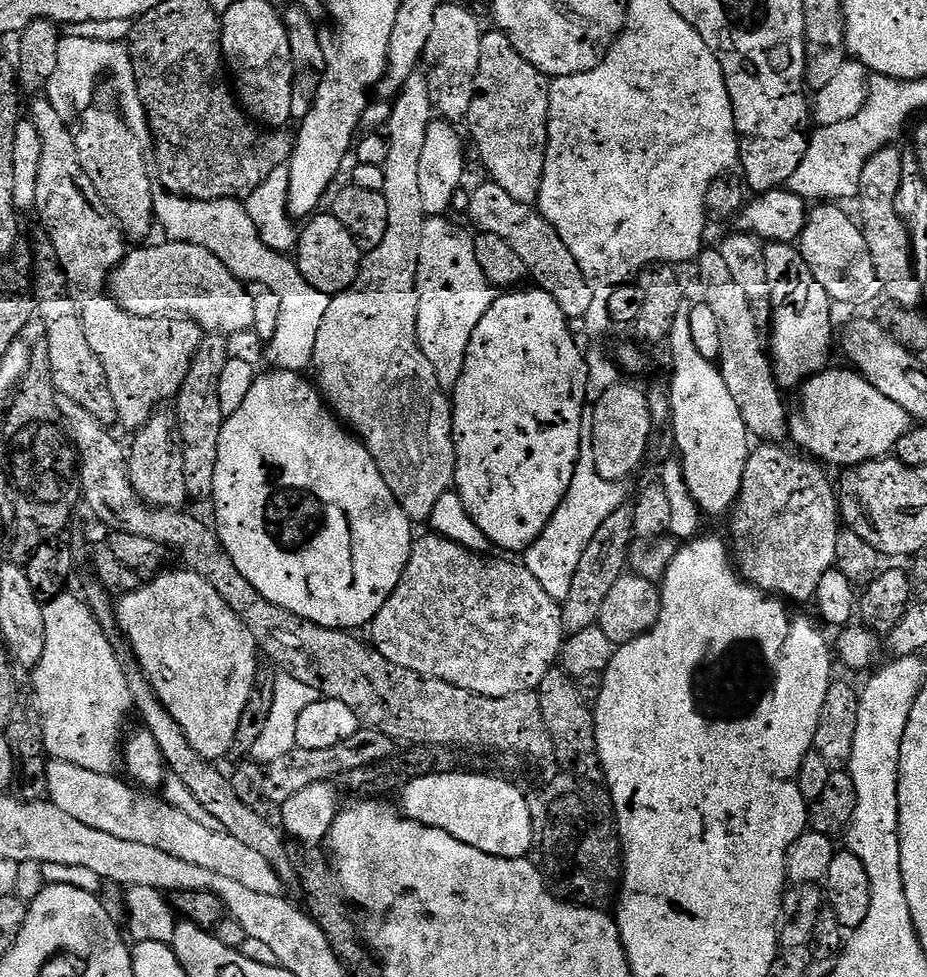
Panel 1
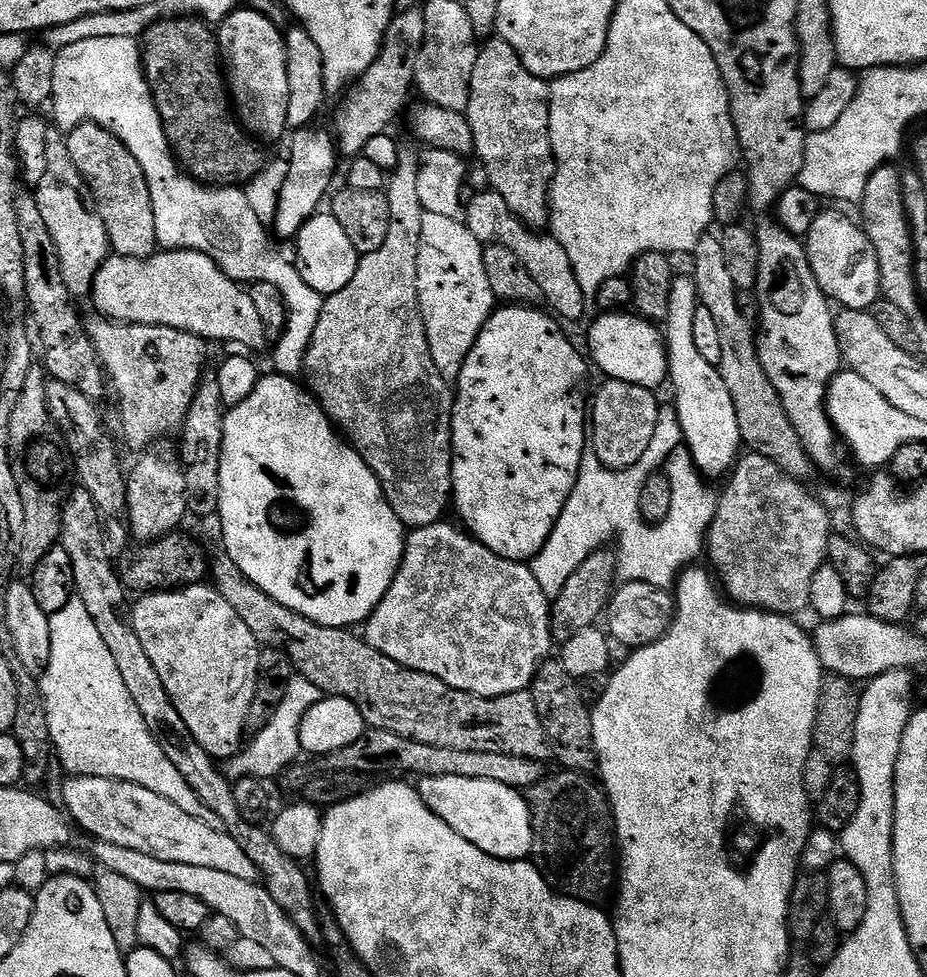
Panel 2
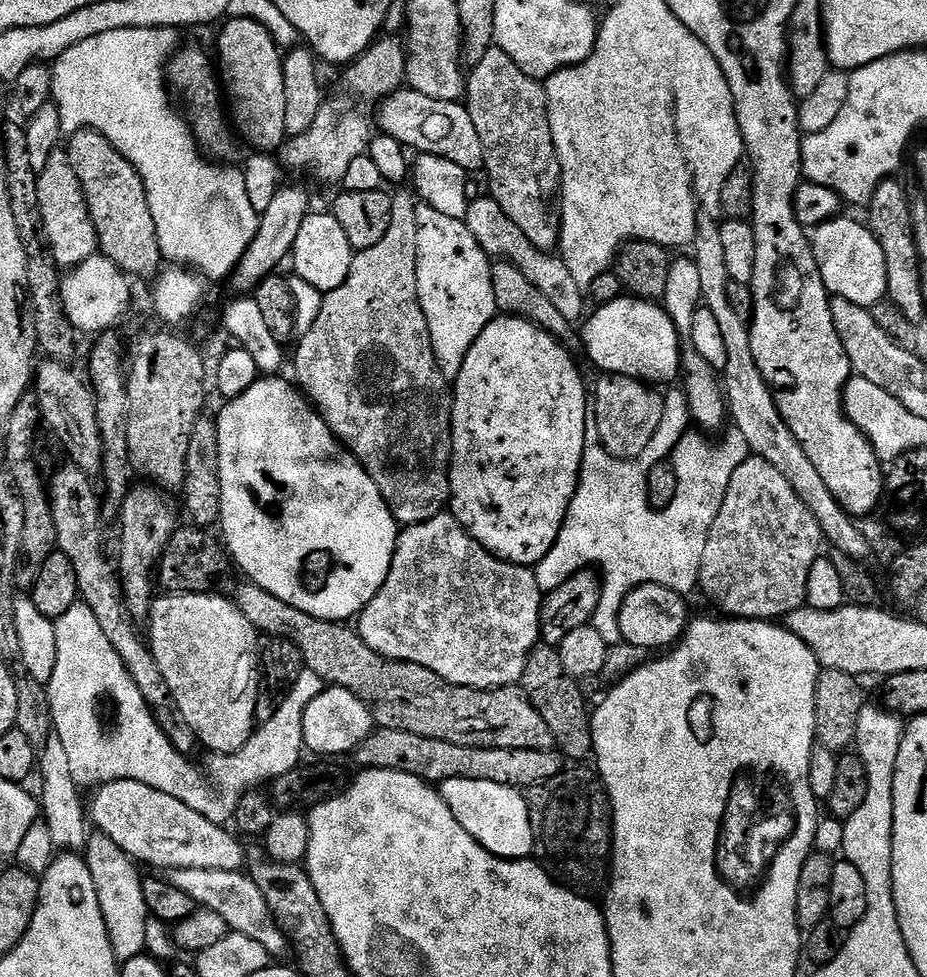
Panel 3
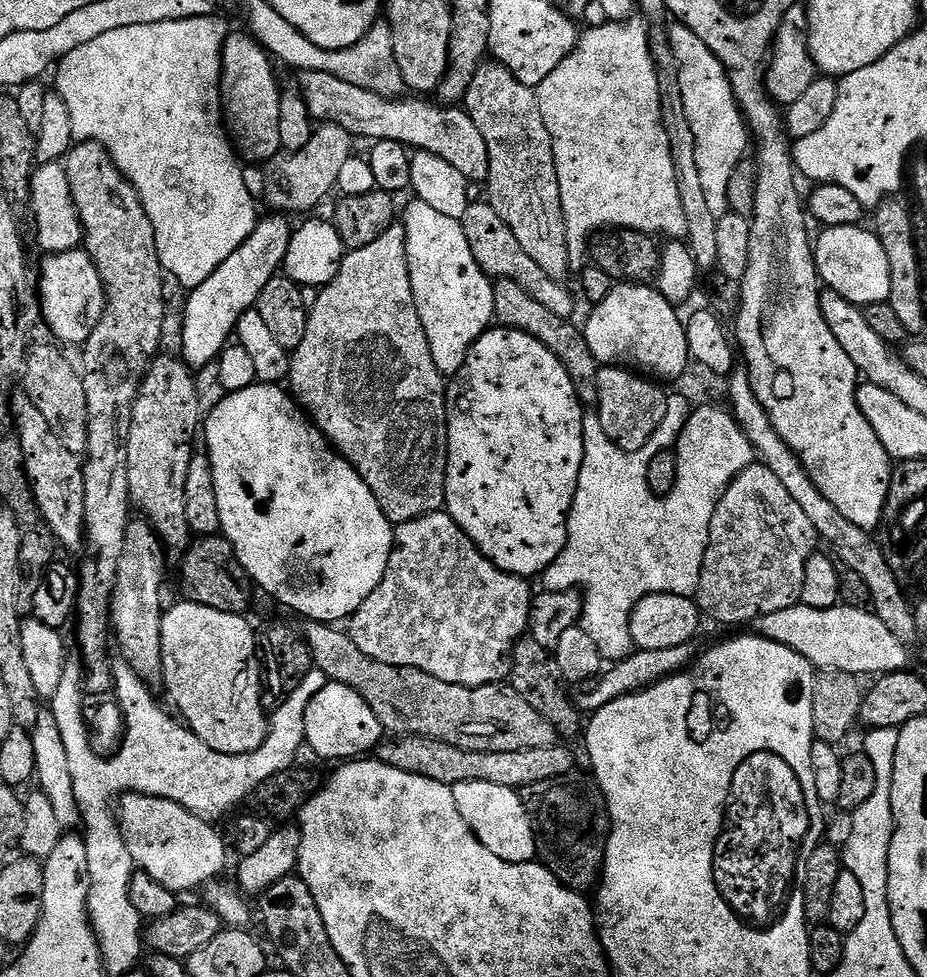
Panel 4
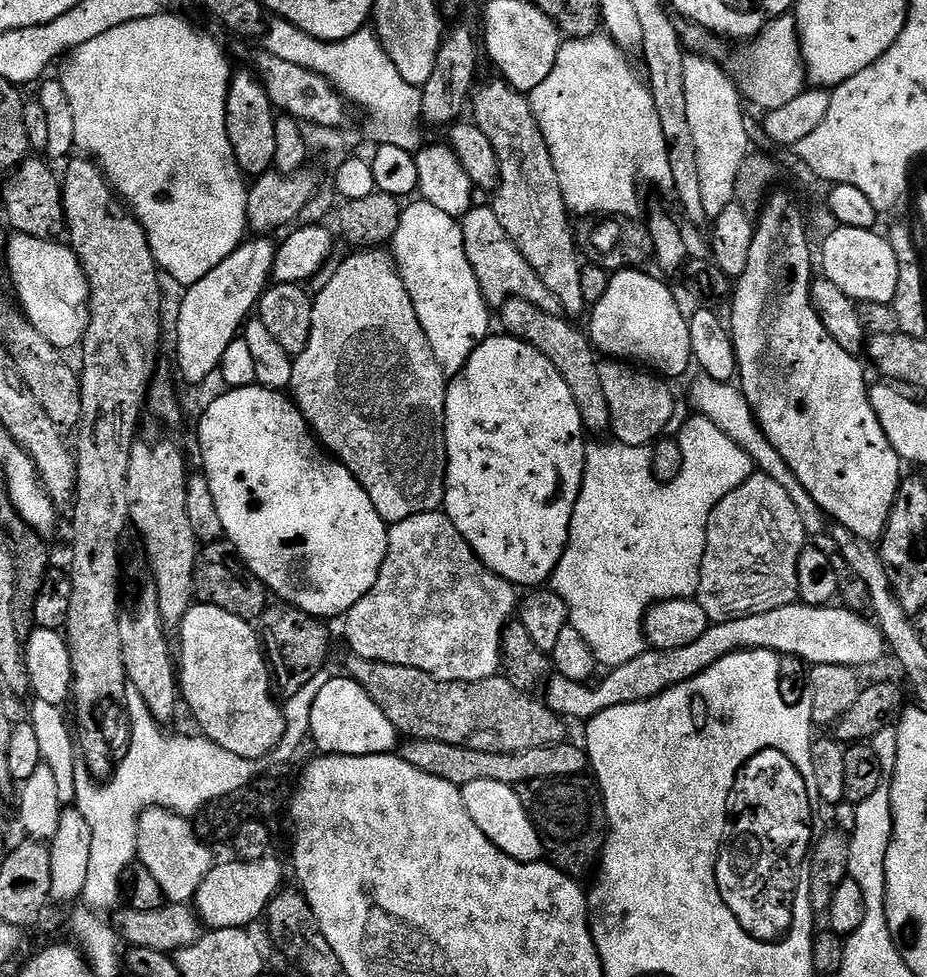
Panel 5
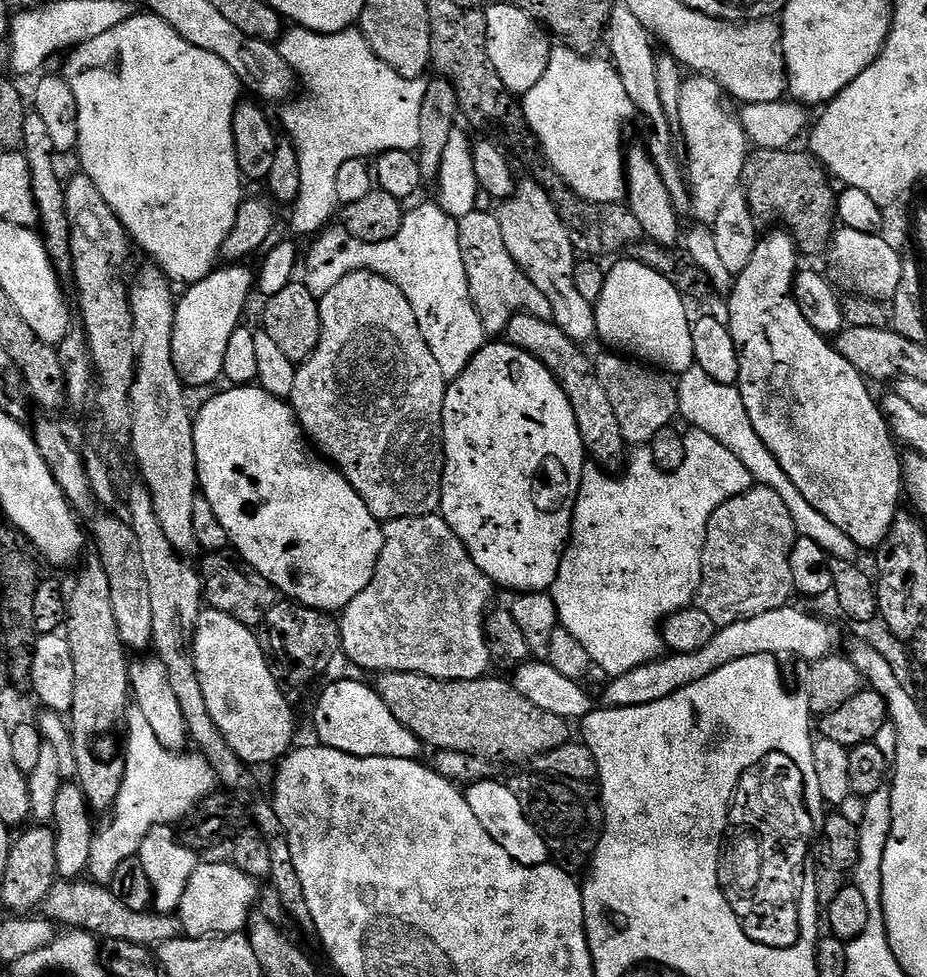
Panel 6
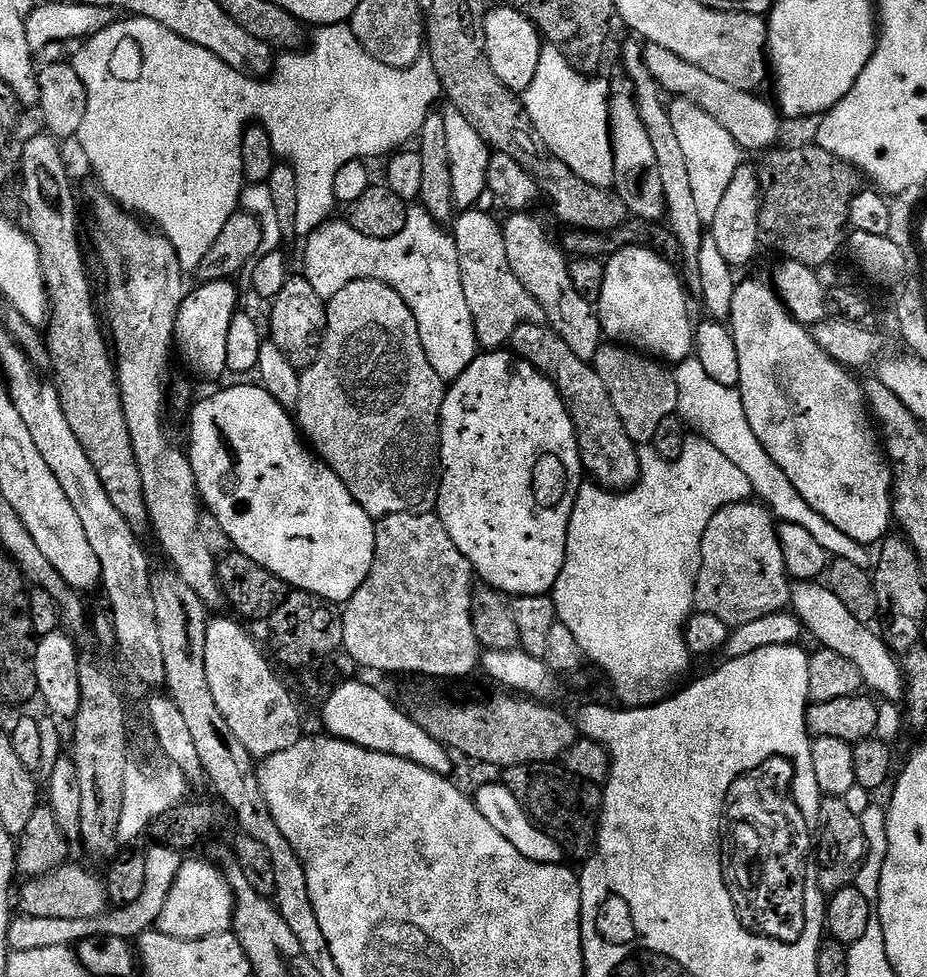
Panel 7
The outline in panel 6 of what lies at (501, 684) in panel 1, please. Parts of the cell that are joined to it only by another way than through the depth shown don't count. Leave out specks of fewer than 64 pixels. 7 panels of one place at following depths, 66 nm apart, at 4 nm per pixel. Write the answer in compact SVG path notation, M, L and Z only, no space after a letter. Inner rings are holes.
M439 514L389 520L383 530L382 550L370 586L347 604L339 617L341 649L368 674L417 672L439 680L481 679L493 663L484 635L484 622L493 603L491 578L478 570L458 534Z

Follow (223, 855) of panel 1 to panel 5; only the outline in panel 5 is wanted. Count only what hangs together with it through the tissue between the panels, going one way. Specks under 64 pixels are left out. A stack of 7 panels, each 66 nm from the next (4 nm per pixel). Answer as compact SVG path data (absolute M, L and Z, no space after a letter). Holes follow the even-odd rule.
M148 808L140 815L138 834L136 835L136 855L139 863L144 864L146 870L150 870L150 874L154 874L158 886L162 886L167 903L186 904L195 897L198 886L202 886L206 874L214 866L212 852L207 847L211 848L201 837L196 835L193 821L180 816L177 812L172 812L168 808Z

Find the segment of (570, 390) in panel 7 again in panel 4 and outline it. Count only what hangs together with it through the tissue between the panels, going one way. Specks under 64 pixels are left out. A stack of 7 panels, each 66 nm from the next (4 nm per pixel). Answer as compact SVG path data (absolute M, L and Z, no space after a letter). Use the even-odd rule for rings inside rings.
M496 280L492 289L494 290L495 323L499 327L513 328L538 338L538 342L542 342L542 346L546 346L546 350L550 350L550 354L554 354L554 358L558 358L558 362L562 362L562 366L566 366L566 374L570 374L581 404L595 405L598 398L596 379L602 365L594 358L594 354L590 354L590 346L586 346L583 331L577 325L575 328L575 323L572 320L558 318L558 314L546 310L546 306L542 306L542 302L538 302L538 298L526 294L526 290L522 290L522 286L518 286L518 282Z

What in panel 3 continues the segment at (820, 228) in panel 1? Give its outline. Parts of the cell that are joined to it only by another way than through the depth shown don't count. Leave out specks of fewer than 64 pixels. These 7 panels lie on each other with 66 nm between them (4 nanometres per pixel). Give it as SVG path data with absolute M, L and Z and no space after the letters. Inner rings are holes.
M839 216L830 223L820 224L810 239L819 273L832 296L846 298L848 302L866 309L887 297L886 258L882 246L878 245L878 240L865 223Z

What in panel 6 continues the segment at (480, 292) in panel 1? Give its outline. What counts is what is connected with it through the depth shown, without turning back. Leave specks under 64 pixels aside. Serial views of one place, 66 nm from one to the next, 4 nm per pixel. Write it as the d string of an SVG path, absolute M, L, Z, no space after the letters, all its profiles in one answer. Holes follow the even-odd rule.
M435 202L429 204L420 204L417 208L409 207L404 213L404 221L398 230L398 234L394 234L394 238L390 238L386 242L362 242L362 238L354 238L354 234L350 234L350 230L346 230L342 226L336 228L328 228L316 241L312 244L312 249L308 252L308 257L302 260L302 282L310 290L310 294L314 294L318 298L330 294L333 286L338 286L338 282L342 282L342 278L346 278L346 274L357 270L367 270L376 272L382 278L386 278L390 282L394 282L394 286L398 286L398 290L402 290L402 294L406 294L406 302L410 302L410 306L414 309L414 318L418 318L418 327L422 329L422 338L426 338L426 346L430 346L434 359L438 361L438 366L442 366L442 374L446 378L455 378L462 374L462 370L466 370L469 362L476 357L480 349L486 343L486 333L482 326L482 318L478 318L478 310L474 310L474 302L470 298L470 282L466 278L466 262L462 262L462 246L460 245L460 226L453 216L447 216Z

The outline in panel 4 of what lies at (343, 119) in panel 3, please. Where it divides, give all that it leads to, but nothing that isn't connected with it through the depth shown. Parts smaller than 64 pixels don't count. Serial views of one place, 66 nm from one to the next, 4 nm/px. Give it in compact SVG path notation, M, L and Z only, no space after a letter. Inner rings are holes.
M321 123L315 129L310 138L310 142L306 142L306 146L302 146L302 150L291 154L281 154L275 156L273 160L269 160L263 165L264 169L264 196L273 213L276 214L293 214L292 212L308 212L311 208L316 208L328 195L333 195L336 183L338 182L338 173L341 172L343 164L354 154L354 137L342 126L337 124Z

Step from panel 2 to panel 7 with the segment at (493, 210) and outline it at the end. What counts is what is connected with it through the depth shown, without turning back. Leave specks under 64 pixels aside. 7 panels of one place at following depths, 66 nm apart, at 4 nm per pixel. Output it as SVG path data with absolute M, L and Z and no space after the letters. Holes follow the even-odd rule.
M464 210L455 217L454 235L458 246L458 266L462 270L462 290L466 293L466 303L470 306L470 318L474 318L476 343L484 350L500 350L511 341L514 330L523 324L547 325L548 315L538 306L538 302L518 282L510 262L506 258L506 242L501 221L495 215L480 213L475 210Z

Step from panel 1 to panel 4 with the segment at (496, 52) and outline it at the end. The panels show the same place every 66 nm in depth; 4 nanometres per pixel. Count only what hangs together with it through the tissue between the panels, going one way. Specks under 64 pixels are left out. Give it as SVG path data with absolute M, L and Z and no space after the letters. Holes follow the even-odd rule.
M485 62L480 65L480 69L474 74L474 82L470 82L470 86L466 90L462 107L474 122L474 126L478 126L478 134L482 134L482 142L486 142L488 147L486 203L496 211L498 218L502 218L502 222L506 222L506 226L510 226L510 230L514 230L514 238L518 238L518 242L522 245L522 250L526 250L526 254L530 254L530 258L534 258L534 262L538 262L538 266L542 266L542 270L546 270L546 274L550 274L550 278L563 281L565 279L564 275L570 272L568 262L568 231L566 230L566 222L562 214L562 198L558 190L558 170L554 162L554 146L550 138L550 130L546 130L546 122L542 122L542 110L538 106L536 89L528 88L522 82L518 82L518 78L514 78L514 74L510 74L510 70L506 70L506 66L495 62Z

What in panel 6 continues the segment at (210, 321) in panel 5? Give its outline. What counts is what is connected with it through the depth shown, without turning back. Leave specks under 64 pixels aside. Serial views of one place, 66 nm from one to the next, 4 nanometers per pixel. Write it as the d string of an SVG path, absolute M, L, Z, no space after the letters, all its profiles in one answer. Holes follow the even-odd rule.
M243 263L217 267L206 278L183 289L184 297L176 300L176 317L172 331L172 361L180 381L189 389L204 388L224 374L226 345L234 330L241 327L248 295L254 292L254 272Z

